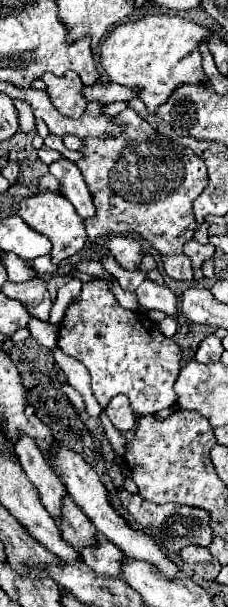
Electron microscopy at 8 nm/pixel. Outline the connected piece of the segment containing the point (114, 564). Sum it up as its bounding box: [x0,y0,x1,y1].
[81,540,125,578]

